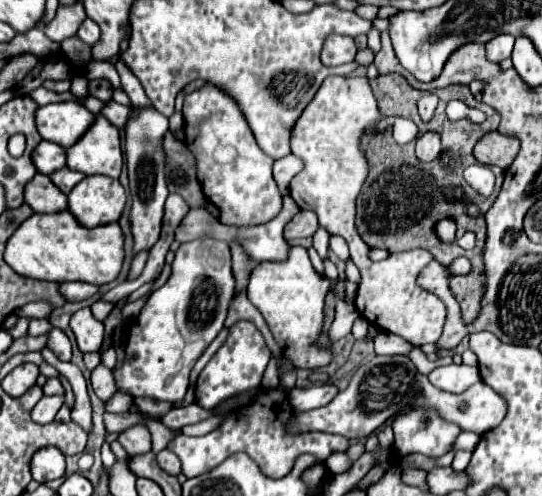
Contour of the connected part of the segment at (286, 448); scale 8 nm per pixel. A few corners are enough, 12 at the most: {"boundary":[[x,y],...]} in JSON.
{"boundary":[[281,390],[259,394],[211,434],[167,448],[195,478],[235,452],[281,478],[299,454],[347,450],[337,434],[289,436]]}

